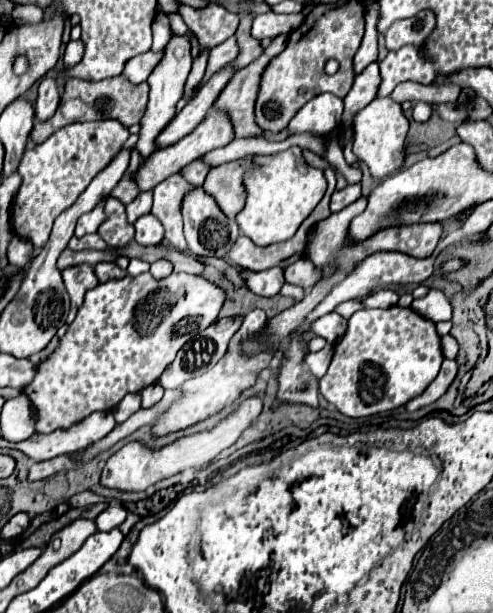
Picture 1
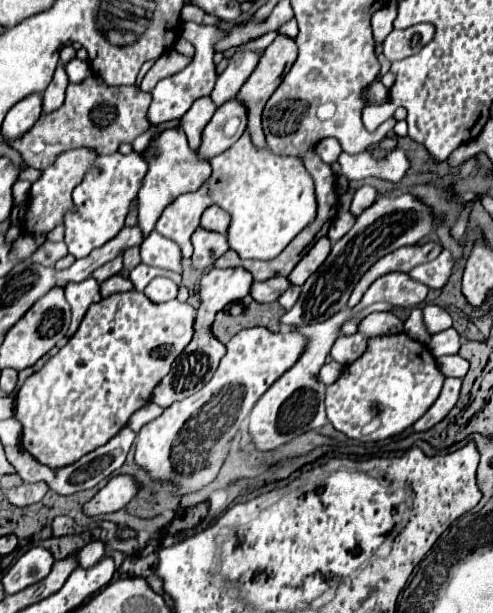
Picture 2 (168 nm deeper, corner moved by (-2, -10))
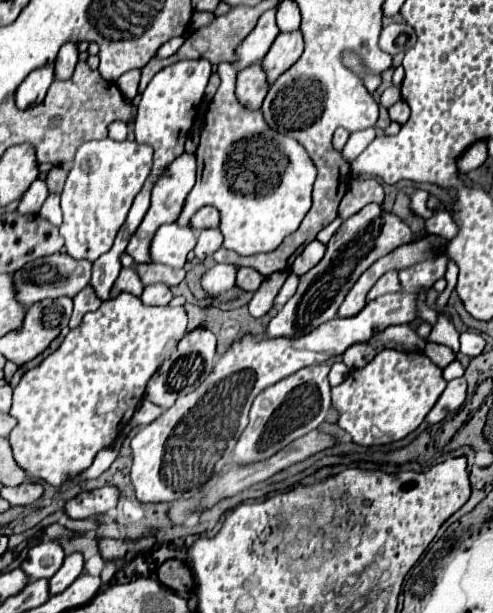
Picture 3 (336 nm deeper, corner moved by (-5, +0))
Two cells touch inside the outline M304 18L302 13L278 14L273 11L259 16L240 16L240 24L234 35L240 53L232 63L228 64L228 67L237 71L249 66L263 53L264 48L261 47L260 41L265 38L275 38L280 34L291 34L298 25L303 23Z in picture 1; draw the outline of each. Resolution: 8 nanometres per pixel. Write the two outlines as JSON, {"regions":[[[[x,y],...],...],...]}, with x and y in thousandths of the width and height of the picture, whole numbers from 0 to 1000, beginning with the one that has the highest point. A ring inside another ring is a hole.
{"regions":[[[[554,18],[515,26],[509,60],[531,67],[538,62],[558,62],[568,55],[586,57],[615,38],[617,29],[613,21],[564,23]]],[[[513,24],[487,26],[487,39],[475,57],[487,78],[487,86],[471,103],[462,104],[462,109],[475,116],[505,108],[513,98],[533,86],[535,78],[529,77],[527,65],[509,60],[507,51],[513,31]]]]}

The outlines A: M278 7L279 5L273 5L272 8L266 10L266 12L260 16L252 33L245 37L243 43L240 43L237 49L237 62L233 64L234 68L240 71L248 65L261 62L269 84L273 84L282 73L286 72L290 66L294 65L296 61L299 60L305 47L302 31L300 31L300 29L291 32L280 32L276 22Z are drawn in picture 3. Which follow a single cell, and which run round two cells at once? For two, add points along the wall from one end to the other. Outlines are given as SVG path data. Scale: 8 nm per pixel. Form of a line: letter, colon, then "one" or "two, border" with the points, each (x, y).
A: two, border (280, 32), (273, 39), (261, 61)

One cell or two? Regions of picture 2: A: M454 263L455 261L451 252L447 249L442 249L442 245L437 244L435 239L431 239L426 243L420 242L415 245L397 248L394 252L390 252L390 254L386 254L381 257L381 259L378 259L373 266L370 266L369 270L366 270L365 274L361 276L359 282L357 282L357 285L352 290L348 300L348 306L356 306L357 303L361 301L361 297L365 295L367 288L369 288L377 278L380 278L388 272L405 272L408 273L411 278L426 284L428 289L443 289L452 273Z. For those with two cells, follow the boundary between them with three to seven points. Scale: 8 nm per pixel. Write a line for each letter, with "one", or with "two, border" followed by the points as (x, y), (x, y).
A: two, border (442, 249), (435, 257), (416, 265), (408, 273)

